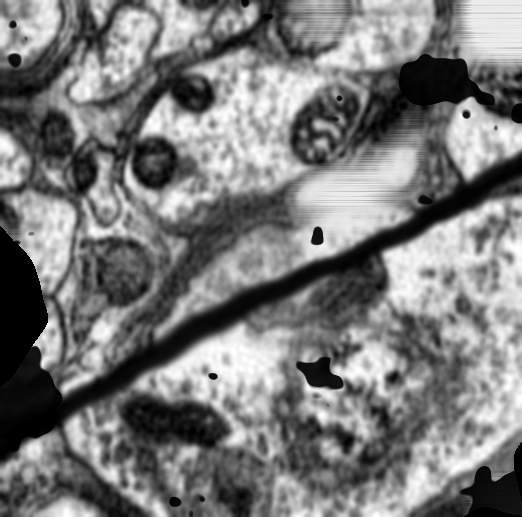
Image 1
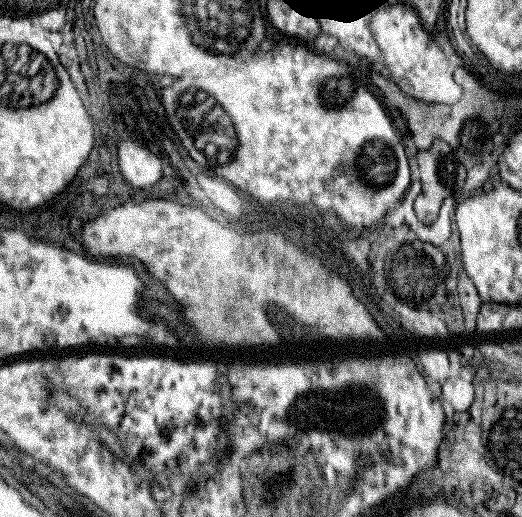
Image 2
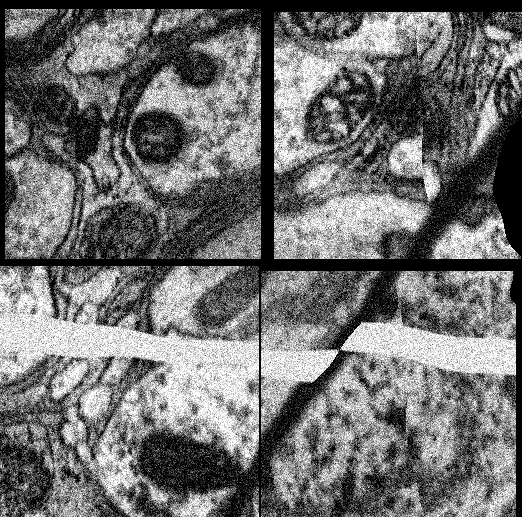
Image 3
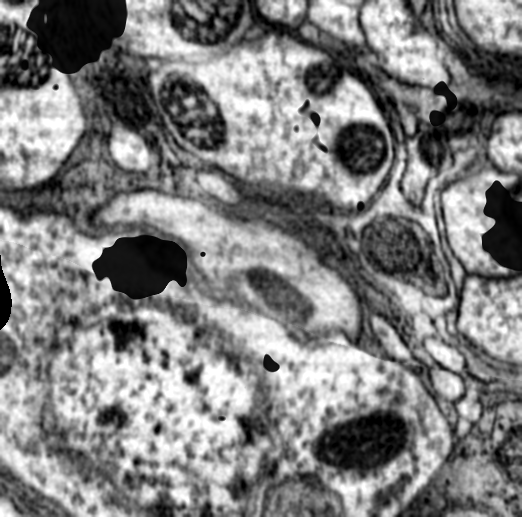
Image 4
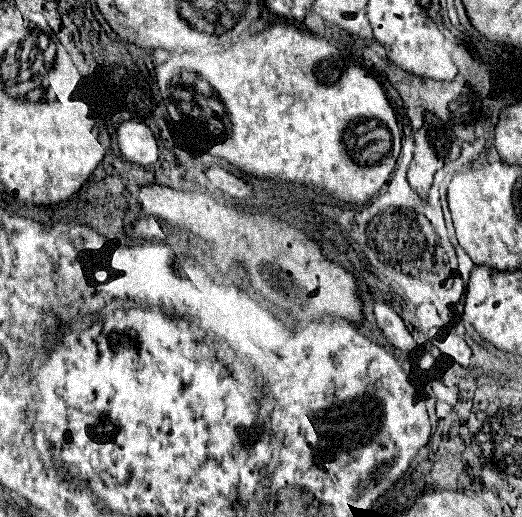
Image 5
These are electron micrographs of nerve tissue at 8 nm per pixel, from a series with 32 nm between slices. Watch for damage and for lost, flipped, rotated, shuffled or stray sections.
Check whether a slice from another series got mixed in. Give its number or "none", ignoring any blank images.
none

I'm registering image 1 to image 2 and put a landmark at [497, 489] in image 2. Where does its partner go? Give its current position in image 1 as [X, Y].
[9, 472]

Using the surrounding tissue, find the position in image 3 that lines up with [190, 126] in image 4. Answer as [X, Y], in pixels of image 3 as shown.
[341, 123]

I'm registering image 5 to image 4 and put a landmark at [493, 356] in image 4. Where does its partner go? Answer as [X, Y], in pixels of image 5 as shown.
[499, 347]

